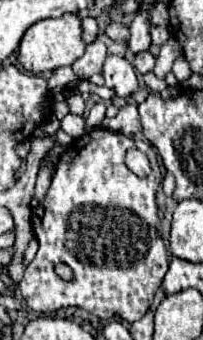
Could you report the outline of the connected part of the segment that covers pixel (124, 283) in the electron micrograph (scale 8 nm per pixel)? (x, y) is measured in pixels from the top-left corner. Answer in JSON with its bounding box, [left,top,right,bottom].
[19,129,167,323]

